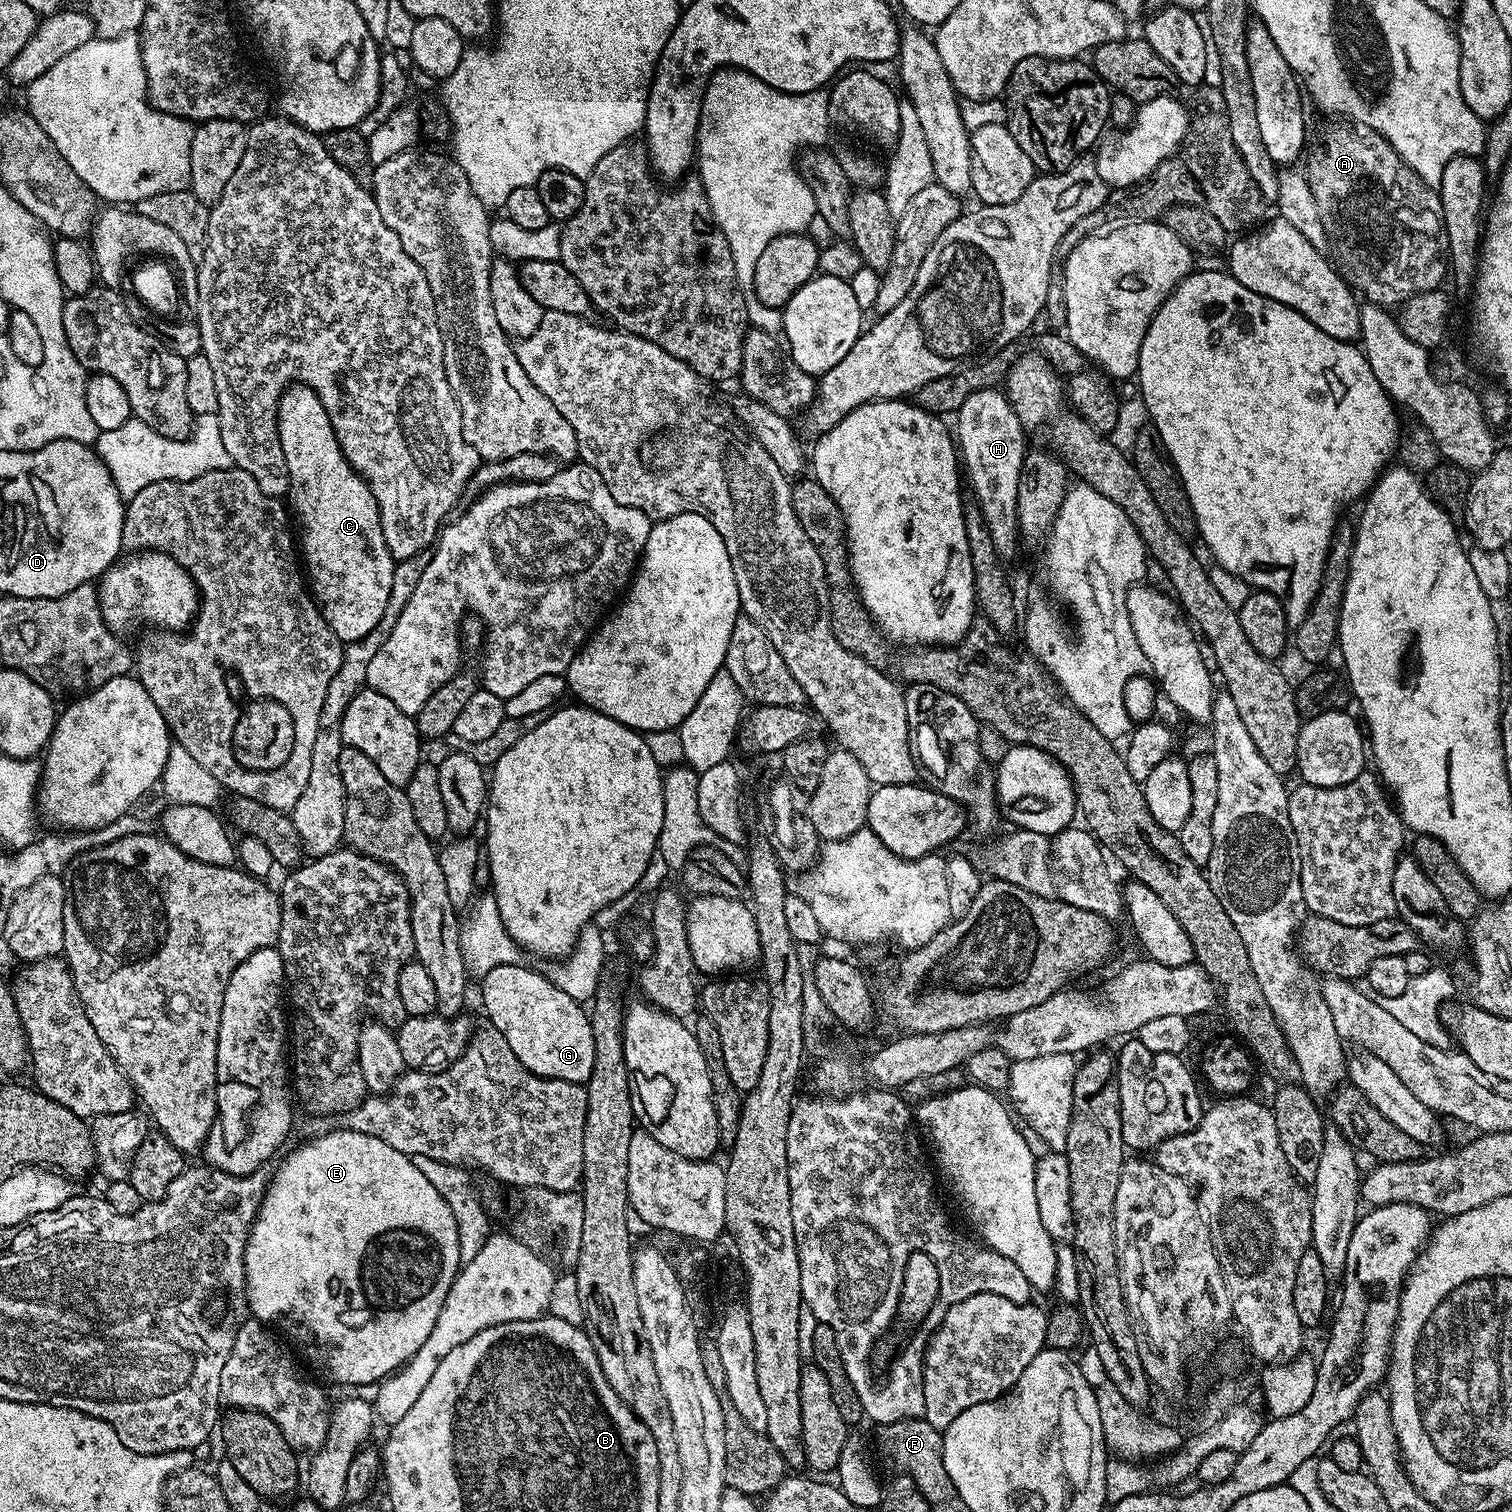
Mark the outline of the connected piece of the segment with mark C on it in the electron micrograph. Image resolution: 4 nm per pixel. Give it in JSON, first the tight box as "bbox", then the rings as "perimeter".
{"bbox":[277,383,397,642],"perimeter":[[[293,383],[281,393],[280,404],[277,406],[277,430],[288,467],[287,499],[292,500],[291,511],[294,516],[296,511],[296,516],[300,519],[298,544],[302,549],[302,560],[306,565],[306,580],[310,585],[311,595],[324,616],[324,621],[330,626],[330,630],[334,630],[341,642],[357,640],[370,634],[370,630],[378,626],[378,618],[382,618],[386,610],[386,598],[390,598],[390,586],[394,582],[397,565],[382,534],[376,499],[363,476],[359,476],[344,459],[344,451],[340,449],[325,407],[322,406],[318,394],[305,383]]]}

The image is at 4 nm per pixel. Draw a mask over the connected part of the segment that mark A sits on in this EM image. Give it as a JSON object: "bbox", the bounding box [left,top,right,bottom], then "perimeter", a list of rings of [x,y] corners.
{"bbox":[1306,127,1449,306],"perimeter":[[[1367,127],[1354,128],[1328,128],[1320,136],[1320,144],[1316,144],[1312,148],[1312,153],[1308,156],[1308,168],[1306,167],[1306,175],[1308,178],[1308,185],[1314,194],[1314,202],[1318,202],[1318,218],[1322,218],[1322,226],[1324,227],[1324,234],[1326,237],[1327,247],[1332,247],[1332,252],[1336,255],[1334,257],[1335,267],[1338,269],[1340,275],[1344,280],[1365,301],[1381,306],[1398,306],[1412,296],[1416,296],[1419,292],[1435,292],[1441,287],[1440,284],[1444,280],[1444,275],[1449,275],[1449,255],[1447,230],[1444,228],[1443,210],[1440,204],[1439,195],[1429,185],[1425,184],[1420,179],[1419,174],[1412,168],[1405,164],[1404,160],[1396,153],[1390,142],[1384,139],[1380,133],[1373,131]]]}

